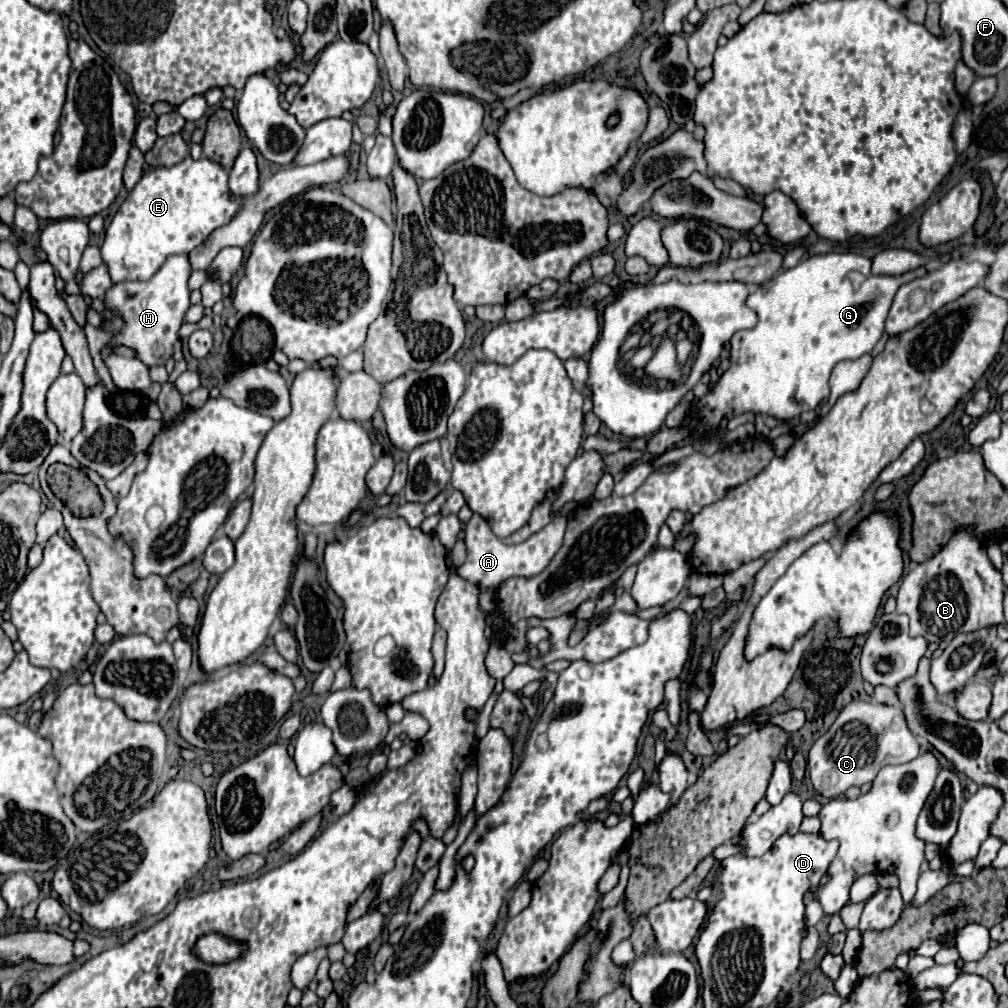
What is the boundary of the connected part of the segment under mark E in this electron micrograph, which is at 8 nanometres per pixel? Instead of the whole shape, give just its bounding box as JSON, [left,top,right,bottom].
[102,156,244,282]

